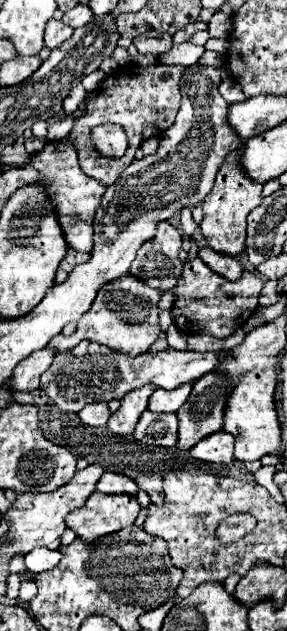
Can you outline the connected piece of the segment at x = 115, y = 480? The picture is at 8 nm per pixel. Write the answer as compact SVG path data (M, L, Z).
M106 471L100 477L96 489L100 493L108 493L108 495L114 495L114 493L130 493L130 495L136 495L138 493L138 485L136 485L134 479L124 477L120 473L110 473L110 471Z

